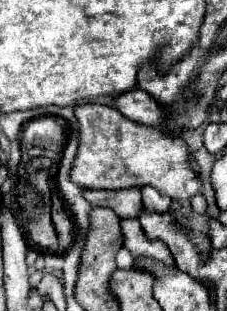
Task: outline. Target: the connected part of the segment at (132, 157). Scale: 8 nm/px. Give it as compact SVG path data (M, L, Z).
M75 105L75 117L79 121L79 149L69 177L73 183L85 189L141 189L145 185L153 185L163 195L181 199L183 207L179 215L181 219L189 217L189 199L201 191L201 181L189 163L187 145L183 139L171 139L149 125L135 123L123 117L115 107L107 105Z

